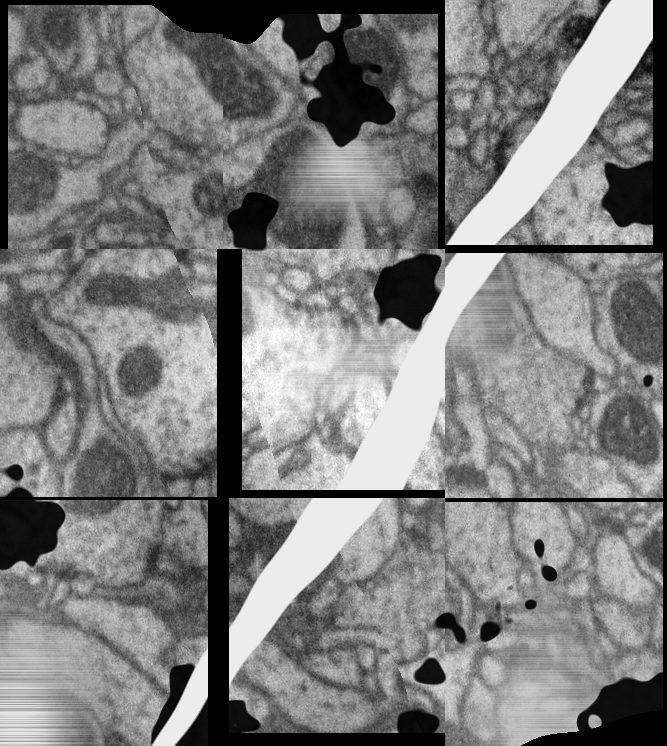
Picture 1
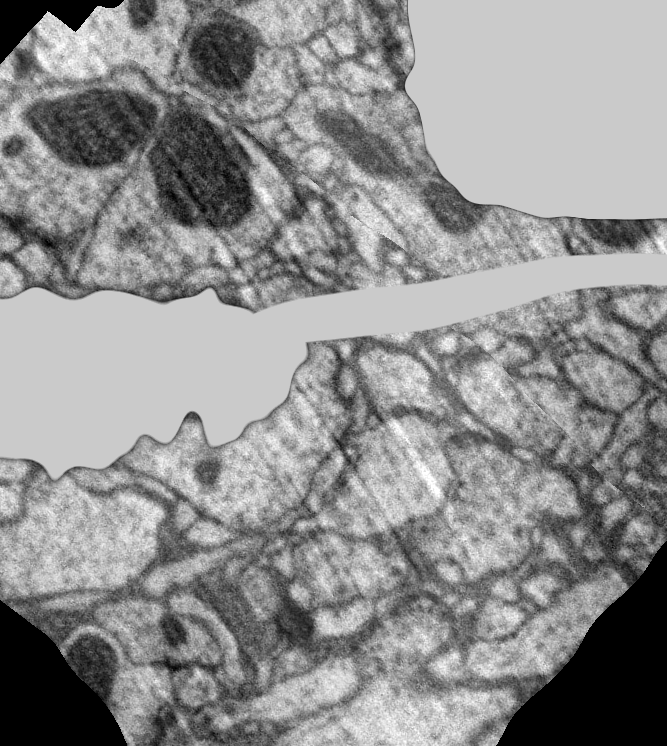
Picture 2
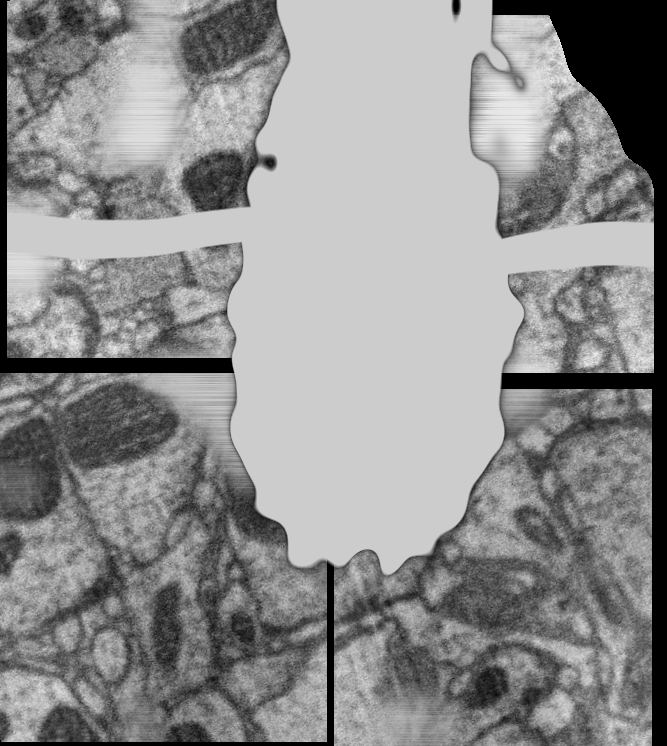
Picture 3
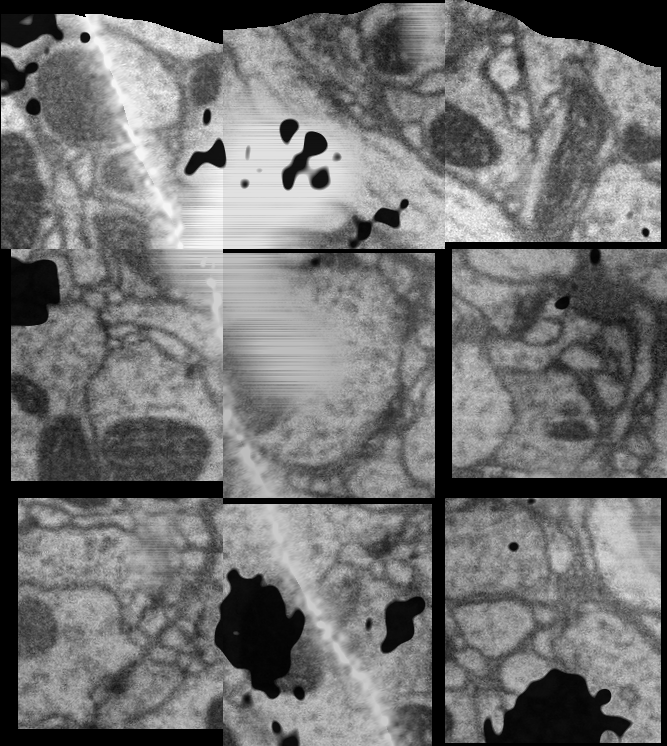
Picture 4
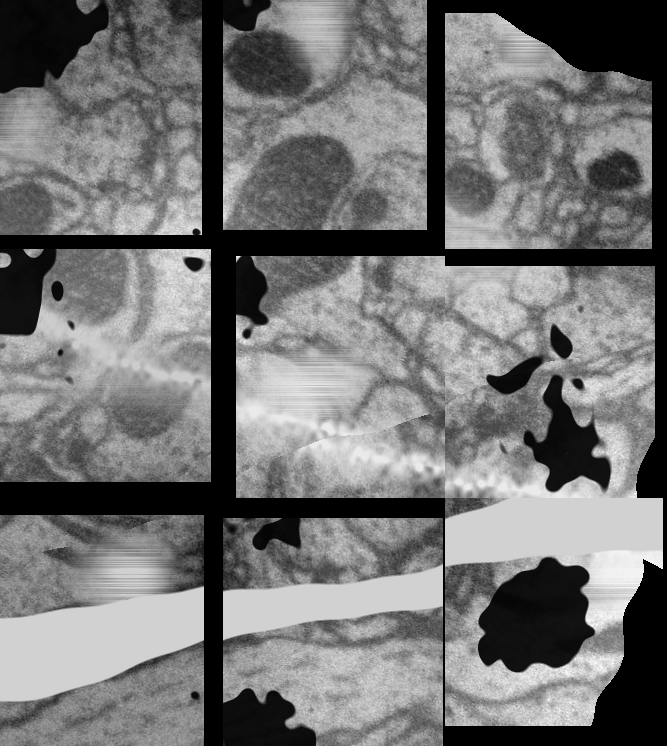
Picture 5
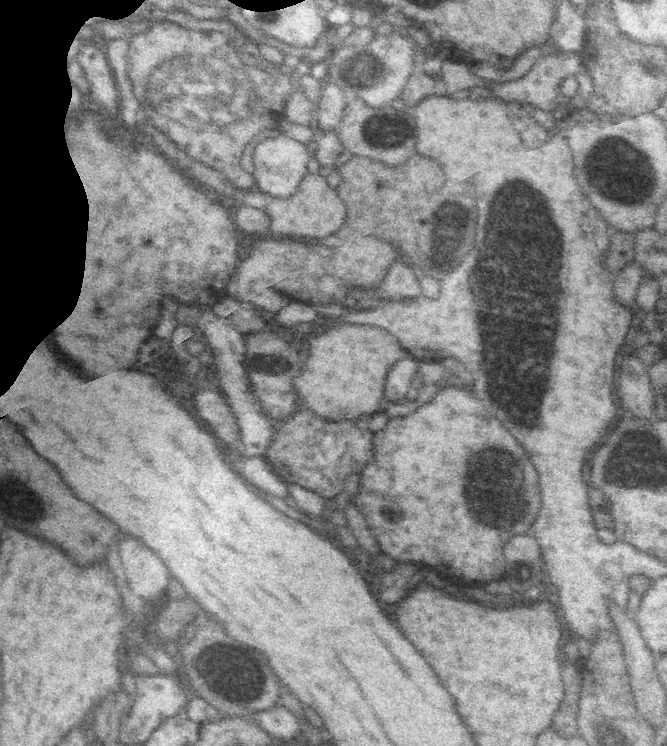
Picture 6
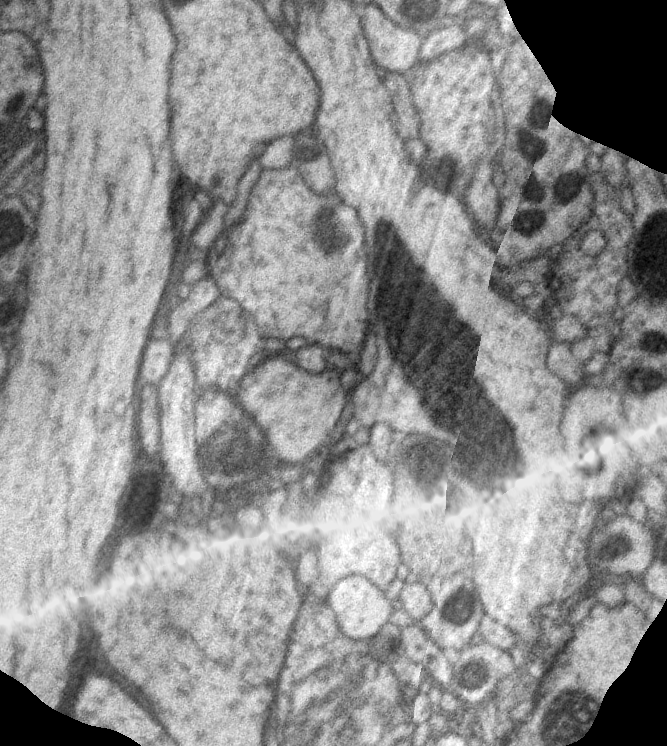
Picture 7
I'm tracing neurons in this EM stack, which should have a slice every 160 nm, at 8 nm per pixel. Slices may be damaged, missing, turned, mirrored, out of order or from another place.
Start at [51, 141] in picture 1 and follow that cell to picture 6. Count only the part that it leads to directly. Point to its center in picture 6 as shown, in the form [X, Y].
[657, 605]

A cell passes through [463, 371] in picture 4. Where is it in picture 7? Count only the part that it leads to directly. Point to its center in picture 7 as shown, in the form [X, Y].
[297, 411]

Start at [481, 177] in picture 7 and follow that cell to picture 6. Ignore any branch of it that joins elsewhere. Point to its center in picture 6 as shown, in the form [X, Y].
[637, 396]

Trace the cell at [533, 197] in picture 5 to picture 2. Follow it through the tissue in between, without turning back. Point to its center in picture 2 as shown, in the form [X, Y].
[649, 310]

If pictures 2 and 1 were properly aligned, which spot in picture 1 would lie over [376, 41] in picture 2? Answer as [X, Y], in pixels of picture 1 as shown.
[496, 116]

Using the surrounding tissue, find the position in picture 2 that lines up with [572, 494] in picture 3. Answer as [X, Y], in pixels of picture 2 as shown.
[378, 631]

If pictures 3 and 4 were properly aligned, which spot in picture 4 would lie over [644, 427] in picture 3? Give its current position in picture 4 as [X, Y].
[666, 304]

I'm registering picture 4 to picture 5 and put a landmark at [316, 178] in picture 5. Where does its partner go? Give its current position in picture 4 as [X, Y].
[298, 660]

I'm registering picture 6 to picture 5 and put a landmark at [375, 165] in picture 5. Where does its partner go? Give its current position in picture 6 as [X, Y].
[479, 181]

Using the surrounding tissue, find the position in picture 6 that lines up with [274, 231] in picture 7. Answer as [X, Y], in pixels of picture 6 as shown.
[452, 516]

